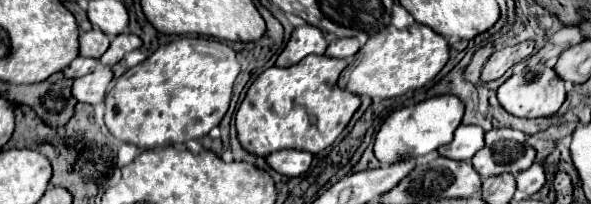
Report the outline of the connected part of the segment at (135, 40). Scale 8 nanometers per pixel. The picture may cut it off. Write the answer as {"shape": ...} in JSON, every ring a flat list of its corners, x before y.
{"shape":[[122,33,122,35,118,35,118,37,112,39,110,49,100,57,100,63,104,67,114,67,118,61,124,59,126,53,130,53,134,49,140,49,140,47,142,47,140,37,136,37,132,33]]}

